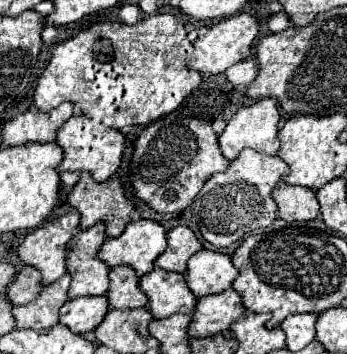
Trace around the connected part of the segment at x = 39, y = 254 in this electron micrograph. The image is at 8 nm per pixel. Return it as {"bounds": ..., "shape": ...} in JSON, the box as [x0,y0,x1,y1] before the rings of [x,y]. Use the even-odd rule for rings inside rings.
{"bounds":[18,211,80,285],"shape":[[[70,211],[66,215],[44,221],[18,245],[18,257],[22,263],[32,265],[42,273],[40,285],[50,285],[66,273],[66,243],[78,231],[78,223],[80,215]]]}

